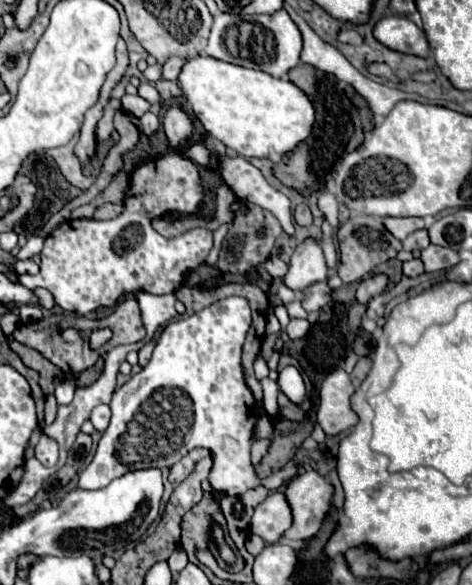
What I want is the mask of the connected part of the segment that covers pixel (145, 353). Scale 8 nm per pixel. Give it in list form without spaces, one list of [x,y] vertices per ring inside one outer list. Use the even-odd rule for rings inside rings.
[[[157,331],[157,335],[153,337],[153,341],[145,343],[145,345],[139,349],[139,365],[141,365],[141,367],[145,367],[145,365],[149,363],[149,359],[151,359],[151,353],[153,353],[153,347],[155,347],[155,341],[157,341],[157,337],[159,337],[159,331]]]

